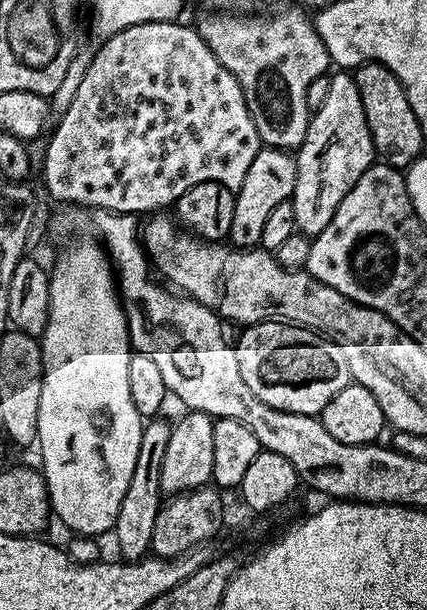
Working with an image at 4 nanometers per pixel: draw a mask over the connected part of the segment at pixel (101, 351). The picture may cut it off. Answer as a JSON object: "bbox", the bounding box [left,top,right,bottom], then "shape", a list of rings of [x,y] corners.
{"bbox":[37,242,144,537],"shape":[[[97,242],[74,243],[67,251],[62,251],[55,261],[50,273],[50,308],[48,325],[40,337],[42,344],[42,388],[40,389],[40,425],[38,426],[37,450],[42,450],[40,470],[46,477],[46,488],[50,494],[51,512],[74,535],[102,537],[102,534],[113,532],[114,522],[120,513],[120,501],[128,493],[128,481],[132,481],[132,469],[136,469],[136,457],[140,453],[140,437],[144,426],[144,417],[132,405],[132,392],[128,389],[128,361],[132,354],[130,330],[126,324],[126,309],[120,298],[116,282],[116,271],[108,258],[107,252]]]}

